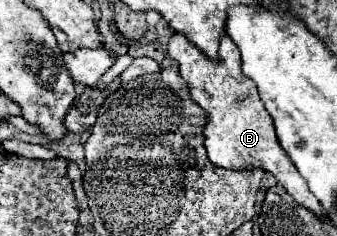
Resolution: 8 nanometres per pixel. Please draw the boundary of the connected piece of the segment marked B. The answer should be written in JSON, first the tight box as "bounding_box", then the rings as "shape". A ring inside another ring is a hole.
{"bounding_box":[167,33,321,217],"shape":[[[175,33],[167,43],[167,55],[179,63],[181,77],[191,87],[193,99],[199,101],[209,115],[209,123],[205,127],[205,149],[211,163],[223,169],[259,167],[263,171],[269,171],[299,205],[315,211],[321,217],[321,203],[315,199],[315,195],[311,195],[307,181],[295,171],[295,165],[291,165],[291,159],[287,159],[287,153],[279,147],[273,119],[263,107],[255,83],[241,71],[241,55],[235,43],[223,33],[219,45],[219,61],[213,61],[183,35]]]}

